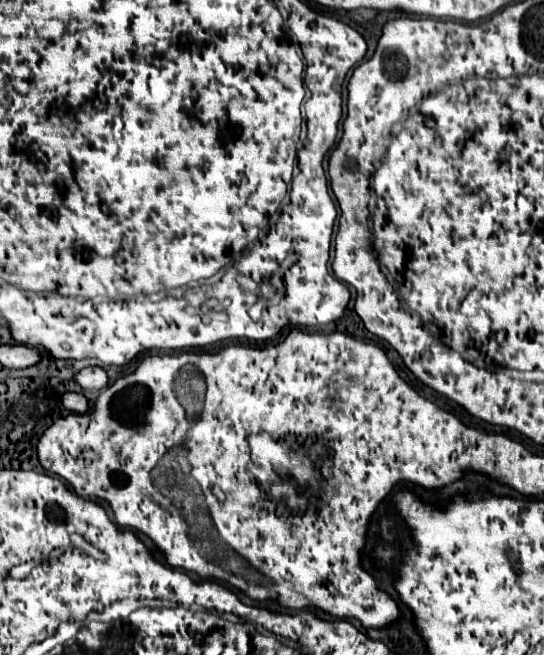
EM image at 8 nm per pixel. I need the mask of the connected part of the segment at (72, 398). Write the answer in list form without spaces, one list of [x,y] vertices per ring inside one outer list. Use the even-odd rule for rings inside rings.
[[[64,393],[62,395],[62,403],[68,411],[74,411],[74,413],[84,413],[88,411],[88,401],[82,393]]]

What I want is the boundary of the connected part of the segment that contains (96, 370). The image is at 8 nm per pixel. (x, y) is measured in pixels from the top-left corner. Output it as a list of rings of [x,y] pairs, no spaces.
[[[86,367],[80,373],[76,373],[76,383],[88,391],[88,389],[104,389],[108,385],[108,375],[102,367]]]

